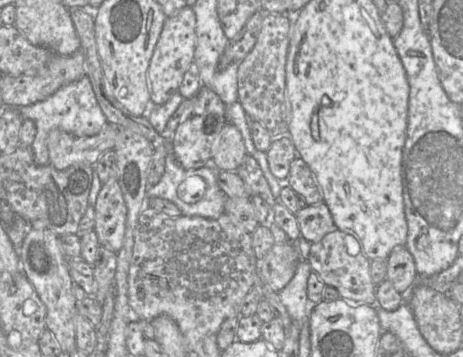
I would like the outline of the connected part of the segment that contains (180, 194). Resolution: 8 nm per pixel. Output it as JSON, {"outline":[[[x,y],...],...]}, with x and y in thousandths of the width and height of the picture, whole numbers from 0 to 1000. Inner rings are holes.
{"outline":[[[374,431],[356,443],[356,476],[346,507],[317,527],[317,555],[346,552],[374,566],[397,605],[432,605],[445,613],[469,613],[482,597],[490,549],[471,521],[473,476],[460,462],[428,473],[400,473],[380,448]]]}

